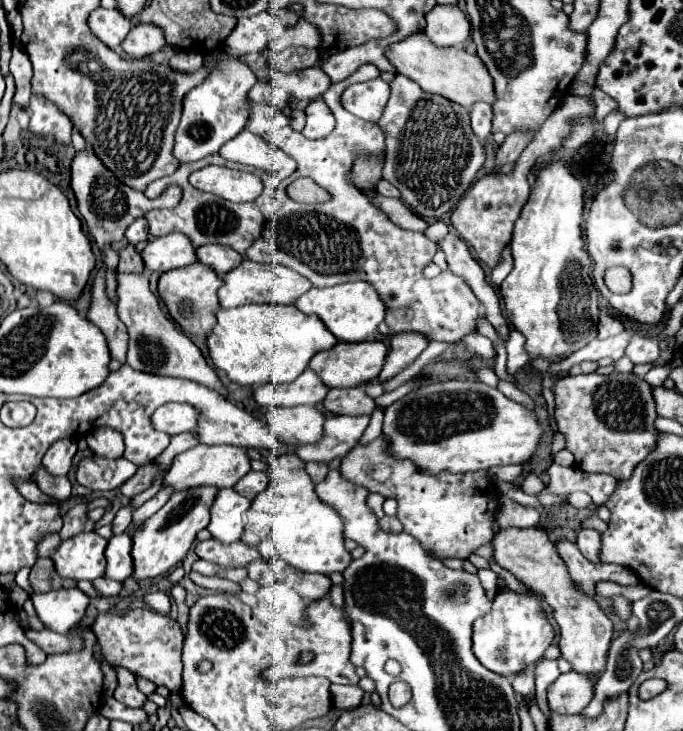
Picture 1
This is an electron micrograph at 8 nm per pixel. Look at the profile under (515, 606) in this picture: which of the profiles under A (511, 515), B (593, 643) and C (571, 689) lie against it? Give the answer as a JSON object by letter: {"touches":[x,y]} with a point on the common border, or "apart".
{"A":"apart","B":{"touches":[538,594]},"C":"apart"}

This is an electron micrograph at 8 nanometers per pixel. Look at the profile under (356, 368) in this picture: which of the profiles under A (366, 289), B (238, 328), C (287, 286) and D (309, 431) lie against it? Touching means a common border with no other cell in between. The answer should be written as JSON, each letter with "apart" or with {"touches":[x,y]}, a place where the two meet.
{"A":{"touches":[356,341]},"B":{"touches":[321,351]},"C":"apart","D":"apart"}

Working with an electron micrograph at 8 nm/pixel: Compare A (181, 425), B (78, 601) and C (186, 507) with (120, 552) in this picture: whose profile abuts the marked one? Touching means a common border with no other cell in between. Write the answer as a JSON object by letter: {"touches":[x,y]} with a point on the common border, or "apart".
{"A":"apart","B":"apart","C":{"touches":[131,555]}}

